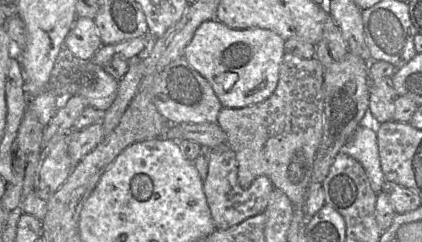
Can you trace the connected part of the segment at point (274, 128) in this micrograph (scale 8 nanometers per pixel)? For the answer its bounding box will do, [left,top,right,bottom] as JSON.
[217,53,324,208]

